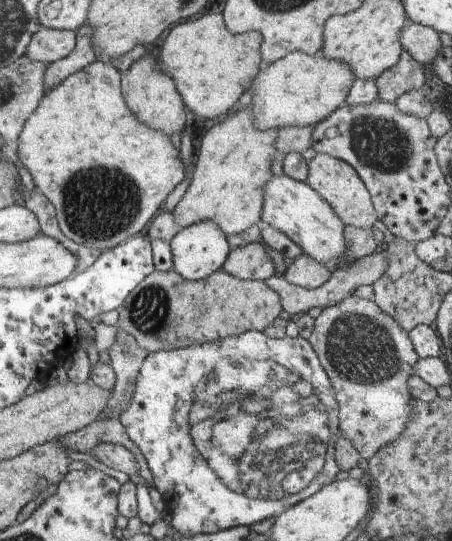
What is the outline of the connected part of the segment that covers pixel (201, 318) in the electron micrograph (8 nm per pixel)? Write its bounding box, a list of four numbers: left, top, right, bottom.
[119,269,283,353]

